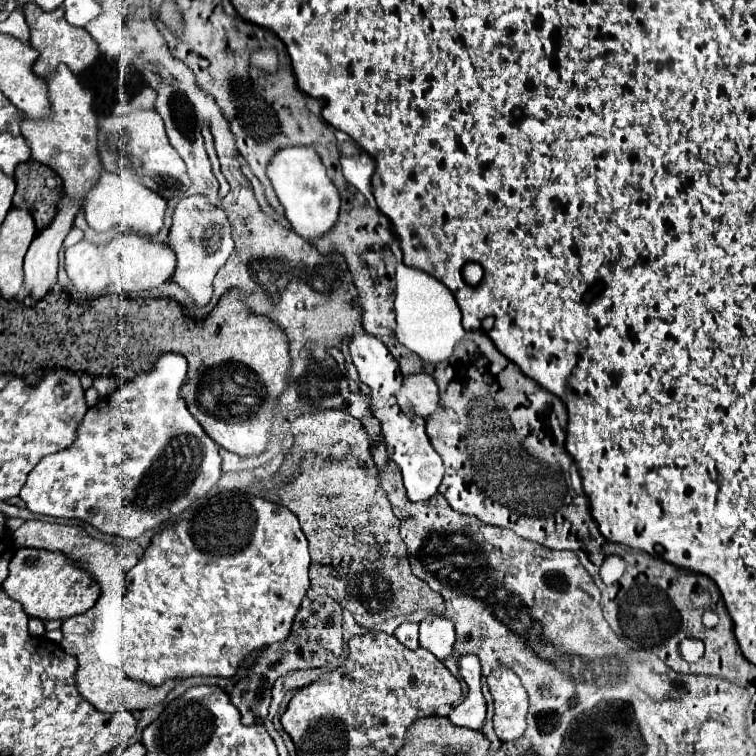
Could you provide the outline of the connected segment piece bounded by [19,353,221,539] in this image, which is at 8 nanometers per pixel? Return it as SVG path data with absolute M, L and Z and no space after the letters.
M165 353L149 373L91 407L73 445L43 457L29 473L19 493L27 509L81 519L101 533L137 539L201 499L221 477L221 455L179 395L185 375L187 361Z

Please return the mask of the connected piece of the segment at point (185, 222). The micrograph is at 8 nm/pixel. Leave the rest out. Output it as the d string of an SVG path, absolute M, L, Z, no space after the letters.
M205 195L185 197L177 203L173 211L173 225L167 243L177 255L177 269L173 281L179 283L193 297L195 305L207 305L213 293L213 279L233 251L231 225L227 213L221 207L213 205Z

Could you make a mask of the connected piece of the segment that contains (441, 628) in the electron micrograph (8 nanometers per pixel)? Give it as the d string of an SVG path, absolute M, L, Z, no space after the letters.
M427 617L419 625L419 645L445 661L453 653L455 627L445 617Z

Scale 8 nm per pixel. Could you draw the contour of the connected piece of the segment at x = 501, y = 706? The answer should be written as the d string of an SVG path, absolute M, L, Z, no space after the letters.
M499 667L487 677L489 691L495 701L495 733L505 741L515 741L525 731L525 715L527 715L527 695L519 681L519 677L507 669Z

